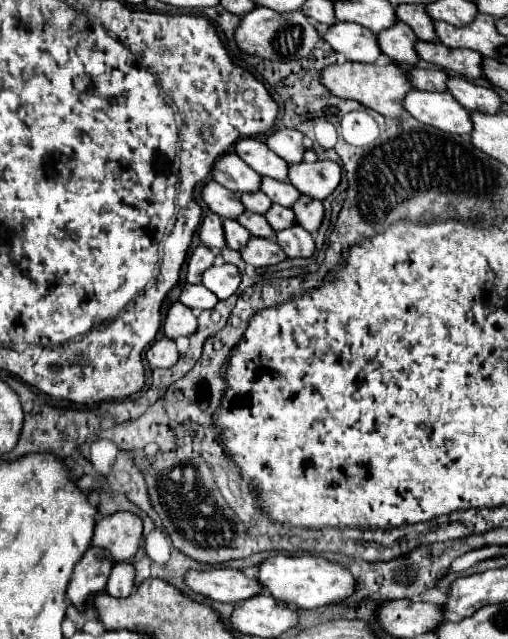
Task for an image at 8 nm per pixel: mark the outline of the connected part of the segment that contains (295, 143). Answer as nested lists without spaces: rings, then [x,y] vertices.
[[[277,129],[267,137],[267,145],[271,151],[275,151],[279,157],[283,157],[289,165],[303,161],[303,135],[295,129]]]

